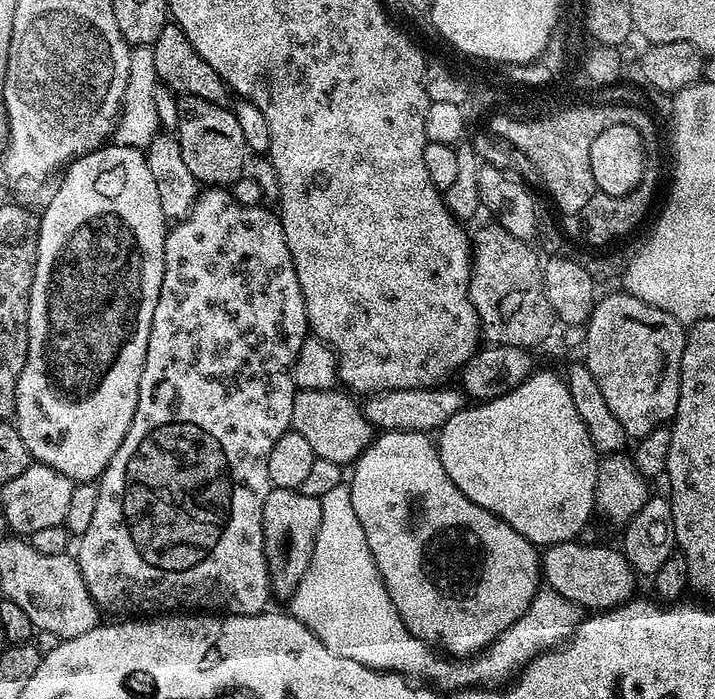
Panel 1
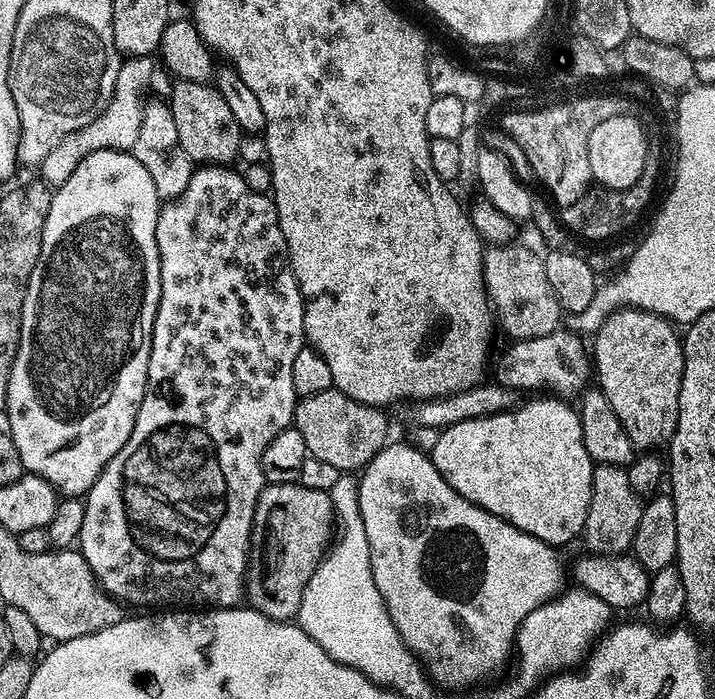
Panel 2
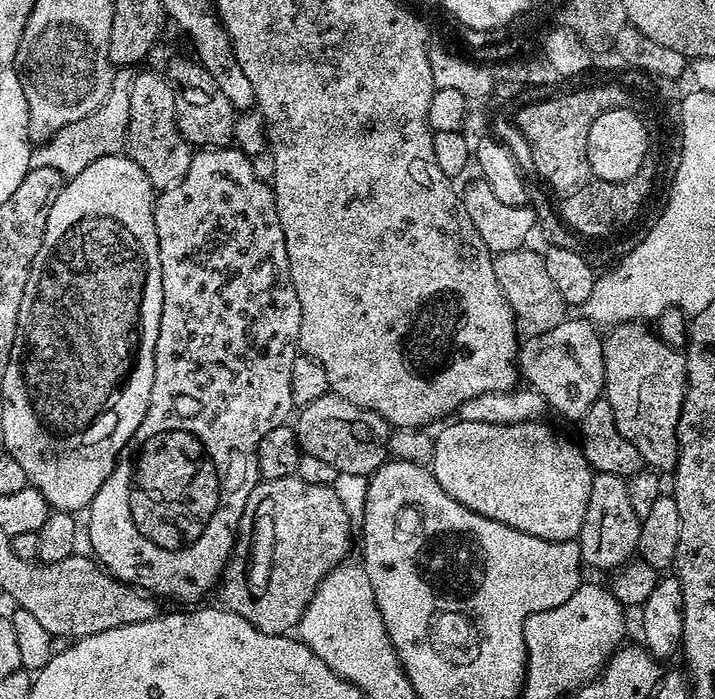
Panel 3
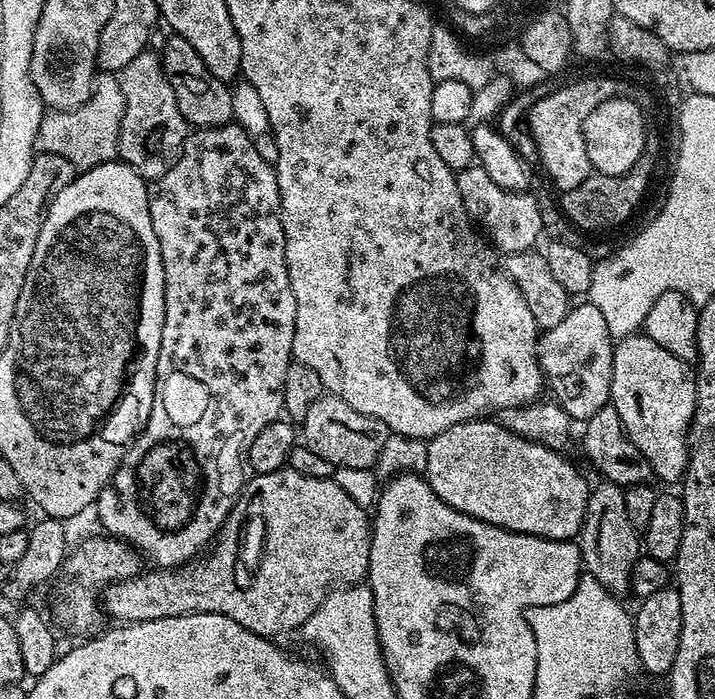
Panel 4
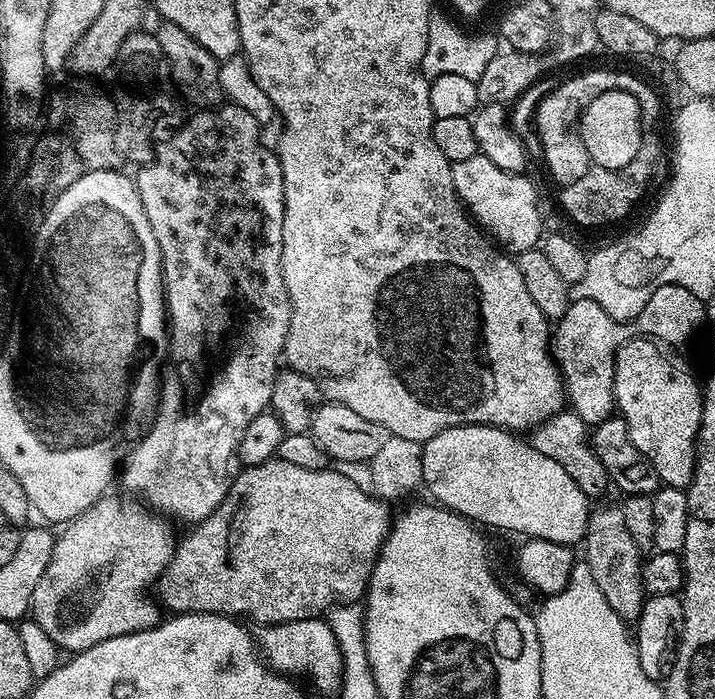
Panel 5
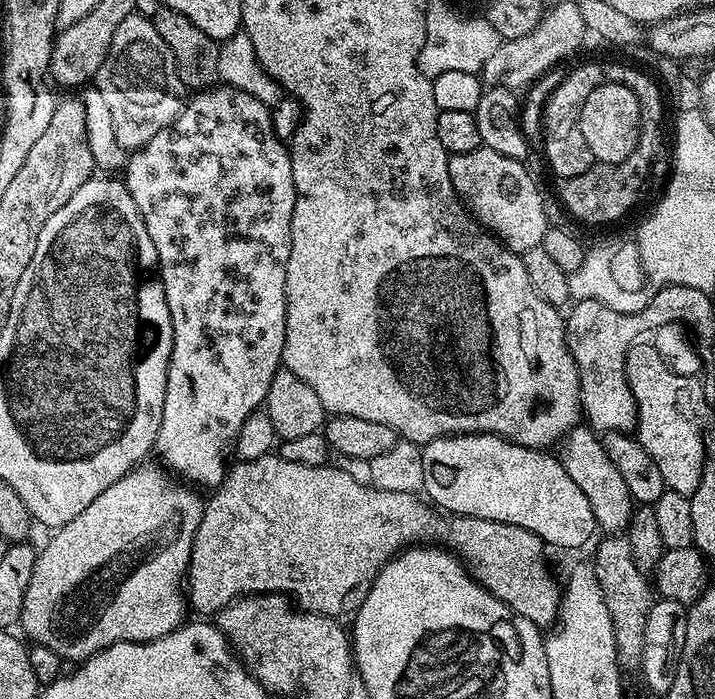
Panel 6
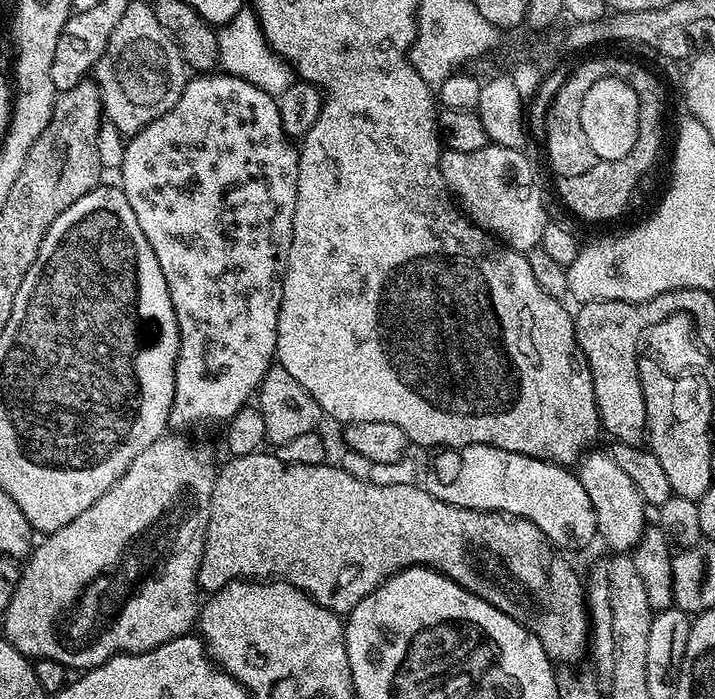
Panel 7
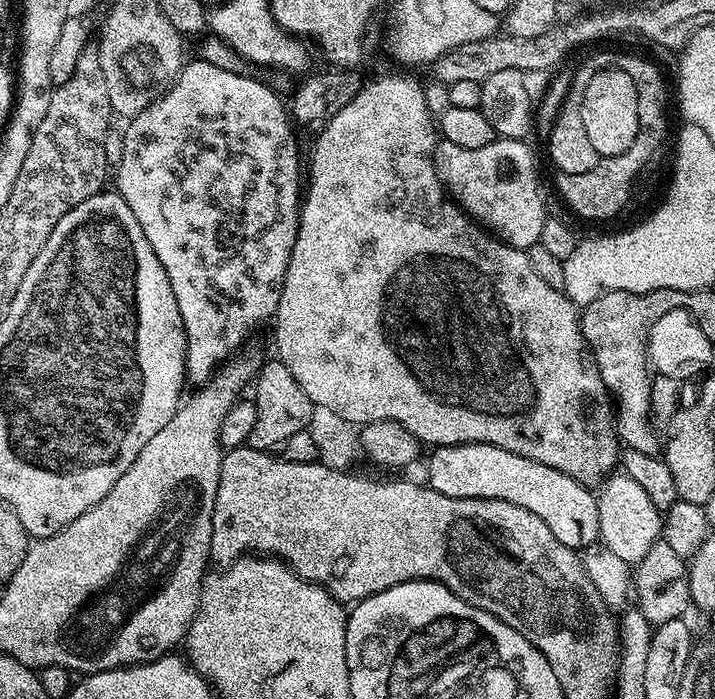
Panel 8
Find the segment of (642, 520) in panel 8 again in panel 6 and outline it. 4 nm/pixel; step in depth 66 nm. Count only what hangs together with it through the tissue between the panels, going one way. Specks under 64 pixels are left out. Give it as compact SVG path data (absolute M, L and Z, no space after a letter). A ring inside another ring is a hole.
M577 426L571 428L559 441L559 448L560 464L566 470L566 474L570 474L570 478L574 478L578 490L582 490L582 494L586 494L586 502L590 502L590 510L594 510L597 529L608 534L623 533L633 514L634 501L630 490L626 490L626 482L623 481L622 474L618 474L614 462L610 462L610 457L606 454L603 439L591 428Z

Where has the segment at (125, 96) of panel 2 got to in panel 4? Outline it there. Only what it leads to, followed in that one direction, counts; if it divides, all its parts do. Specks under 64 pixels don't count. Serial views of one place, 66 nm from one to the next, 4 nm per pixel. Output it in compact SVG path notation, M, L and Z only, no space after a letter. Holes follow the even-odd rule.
M97 73L91 97L70 111L51 109L39 124L34 150L66 158L78 170L113 163L118 156L119 130L125 103L119 77L115 73Z

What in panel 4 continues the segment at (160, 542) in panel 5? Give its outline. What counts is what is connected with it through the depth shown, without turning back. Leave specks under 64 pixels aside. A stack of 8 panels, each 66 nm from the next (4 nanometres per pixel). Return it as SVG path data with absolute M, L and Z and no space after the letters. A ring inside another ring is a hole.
M107 534L99 535L90 537L81 548L73 547L69 551L64 558L64 567L55 581L57 584L56 593L52 596L51 619L61 633L64 631L72 636L80 636L76 638L91 638L105 627L106 613L102 607L102 593L108 585L117 580L127 580L141 571L141 557L132 545Z

